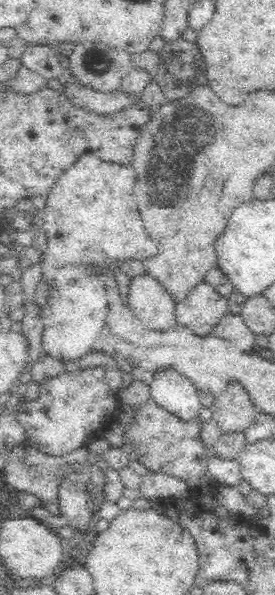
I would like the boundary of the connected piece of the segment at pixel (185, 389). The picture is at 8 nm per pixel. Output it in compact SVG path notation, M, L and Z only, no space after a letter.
M159 365L153 372L150 396L165 409L182 418L199 414L200 402L193 379L175 369L173 365Z

